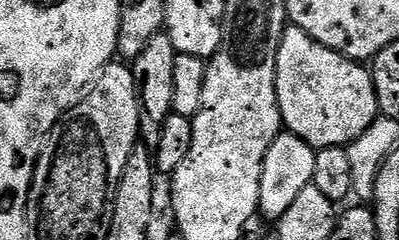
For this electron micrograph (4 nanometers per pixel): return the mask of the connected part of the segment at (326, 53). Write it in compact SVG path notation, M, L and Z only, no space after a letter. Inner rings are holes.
M295 27L285 28L276 60L276 94L283 128L298 135L313 149L325 149L335 145L349 146L378 116L376 92L371 72L361 62L351 61L349 57L335 53L330 47L310 39L306 31Z

